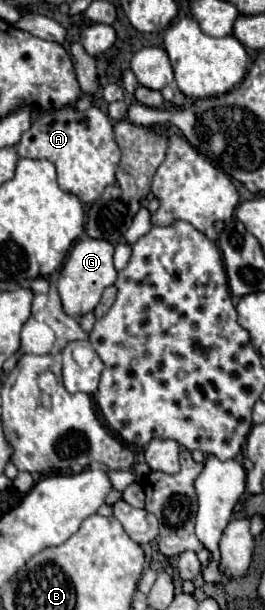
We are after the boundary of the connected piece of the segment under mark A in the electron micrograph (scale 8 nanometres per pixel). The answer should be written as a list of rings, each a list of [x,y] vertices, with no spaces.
[[[66,106],[62,110],[40,114],[34,118],[30,130],[22,134],[22,140],[16,144],[16,152],[20,158],[52,162],[58,172],[58,186],[64,192],[74,194],[82,204],[92,204],[106,186],[116,182],[120,162],[120,148],[114,140],[112,122],[96,106],[86,112]]]

